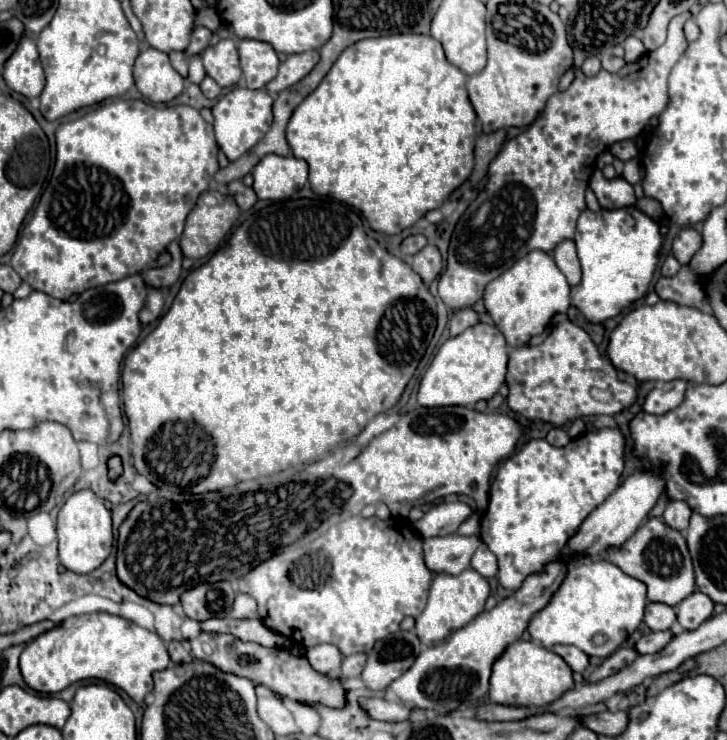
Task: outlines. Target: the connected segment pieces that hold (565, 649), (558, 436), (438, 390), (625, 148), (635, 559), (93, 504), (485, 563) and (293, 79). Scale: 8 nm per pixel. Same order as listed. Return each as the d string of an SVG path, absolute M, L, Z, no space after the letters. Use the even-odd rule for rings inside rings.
M553 646L551 650L557 652L575 672L583 672L589 666L589 656L575 646Z
M553 428L553 430L549 430L547 440L549 440L549 444L553 444L553 446L565 446L571 438L569 438L569 434L567 434L563 428Z
M481 322L481 324L467 328L459 336L453 336L443 342L443 346L435 354L431 366L427 368L425 376L421 378L417 402L427 408L431 408L431 406L473 406L479 400L489 400L505 382L505 374L507 374L507 342L497 326Z
M623 140L623 142L617 142L617 144L613 144L613 146L609 148L609 152L611 152L615 158L623 160L623 162L637 158L637 146L635 146L635 140Z
M649 518L623 546L609 548L605 556L625 574L641 580L647 586L647 598L651 602L677 606L685 596L695 592L695 574L687 542L679 530L669 528L661 518Z
M79 490L67 498L67 502L61 506L57 516L57 538L59 538L59 560L61 564L77 574L89 574L95 568L99 568L105 558L111 552L113 546L113 534L111 534L111 512L105 508L105 502L95 496L91 490Z
M481 544L471 558L471 566L485 578L491 578L497 574L497 556L485 544Z
M309 50L309 52L301 52L301 54L289 54L279 64L277 76L265 86L265 90L269 94L279 94L281 90L291 88L293 84L297 84L301 78L305 78L315 68L317 60L319 60L317 50Z

